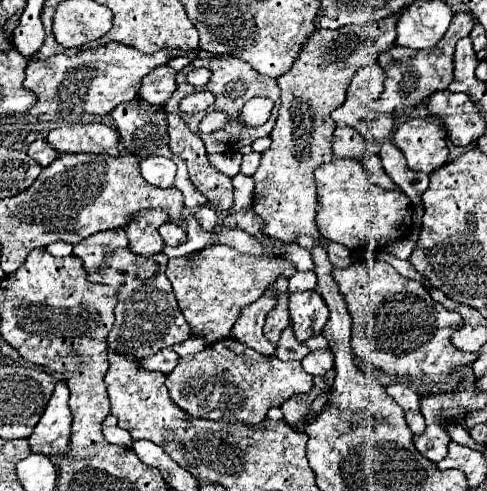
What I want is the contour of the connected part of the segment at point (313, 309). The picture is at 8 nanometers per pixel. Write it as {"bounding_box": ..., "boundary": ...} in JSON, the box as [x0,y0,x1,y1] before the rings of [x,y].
{"bounding_box":[289,290,329,342],"boundary":[[[317,290],[289,294],[289,312],[295,338],[299,342],[307,340],[313,334],[319,334],[329,318],[329,310]]]}

